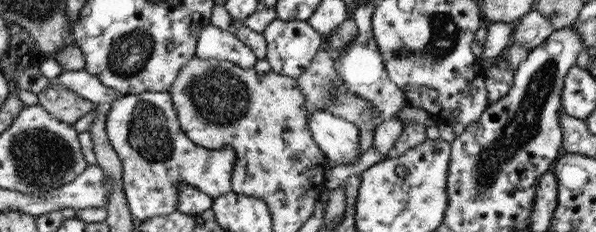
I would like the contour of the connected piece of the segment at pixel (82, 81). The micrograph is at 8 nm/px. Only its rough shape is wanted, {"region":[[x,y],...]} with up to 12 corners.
{"region":[[84,69],[63,70],[54,81],[95,105],[121,96]]}

